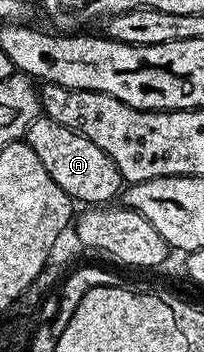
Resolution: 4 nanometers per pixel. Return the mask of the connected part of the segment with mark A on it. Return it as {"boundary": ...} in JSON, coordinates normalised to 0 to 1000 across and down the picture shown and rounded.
{"boundary":[[[201,327],[147,349],[127,398],[167,440],[186,440],[206,474],[225,474],[225,497],[245,497],[358,574],[417,571],[407,580],[431,588],[510,588],[569,545],[569,557],[593,545],[598,506],[559,452],[539,452],[500,418],[441,406],[441,395],[382,384],[382,372],[304,361],[304,349]]]}

